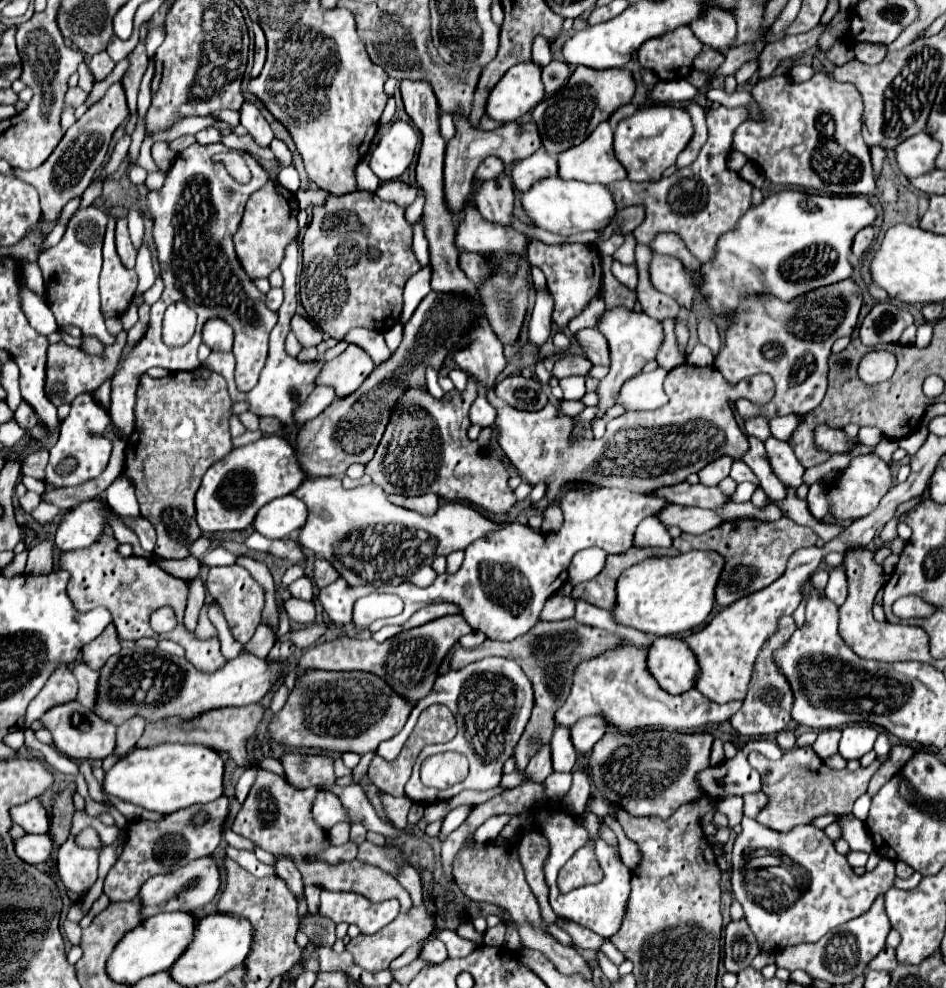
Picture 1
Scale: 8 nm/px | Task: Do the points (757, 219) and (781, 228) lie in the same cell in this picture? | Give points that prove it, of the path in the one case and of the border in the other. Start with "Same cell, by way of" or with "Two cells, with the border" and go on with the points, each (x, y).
Same cell, by way of (769, 213)

